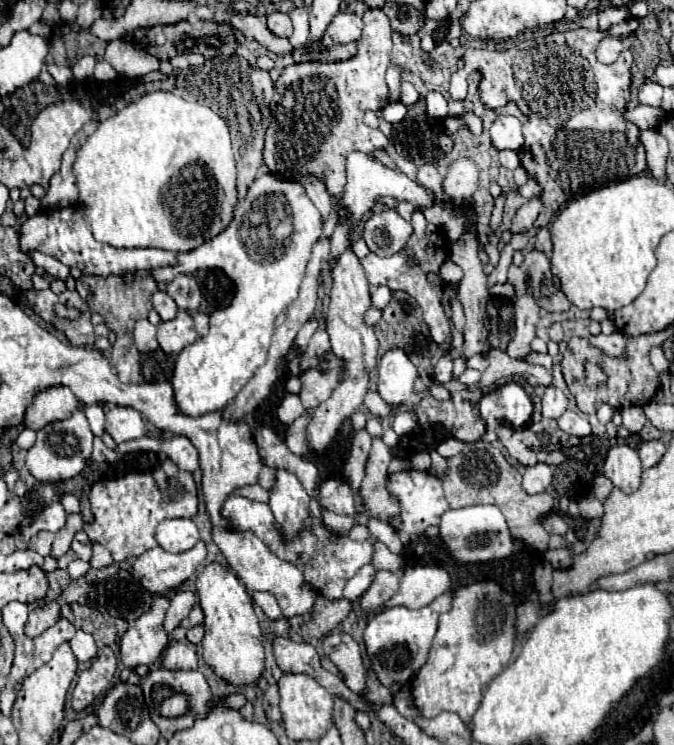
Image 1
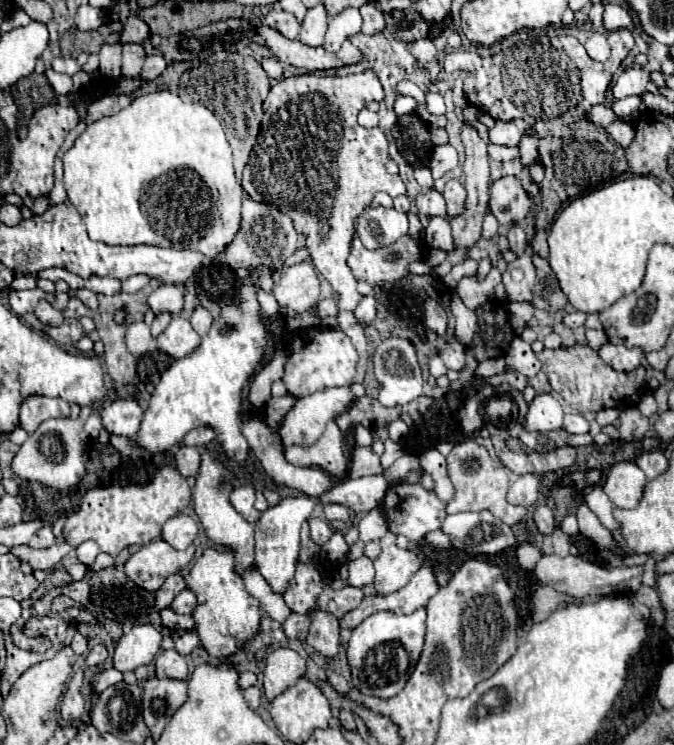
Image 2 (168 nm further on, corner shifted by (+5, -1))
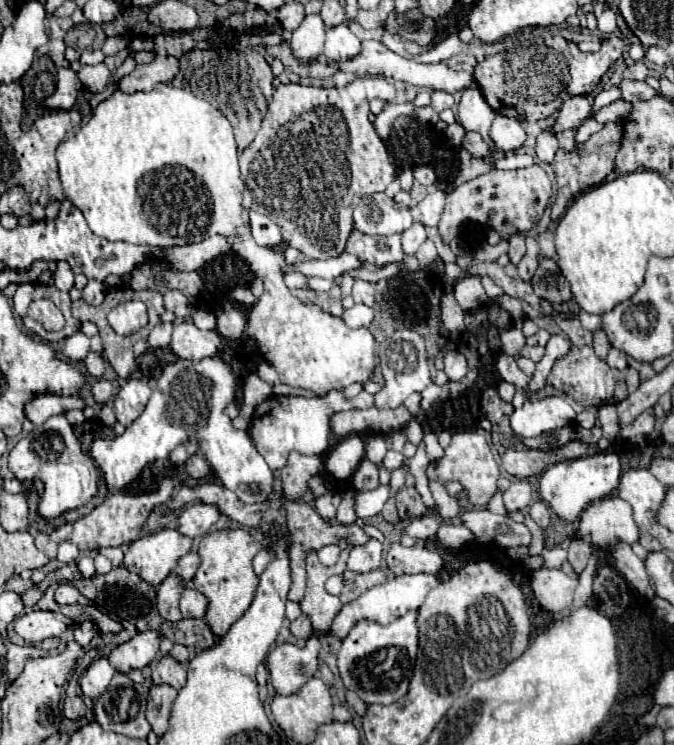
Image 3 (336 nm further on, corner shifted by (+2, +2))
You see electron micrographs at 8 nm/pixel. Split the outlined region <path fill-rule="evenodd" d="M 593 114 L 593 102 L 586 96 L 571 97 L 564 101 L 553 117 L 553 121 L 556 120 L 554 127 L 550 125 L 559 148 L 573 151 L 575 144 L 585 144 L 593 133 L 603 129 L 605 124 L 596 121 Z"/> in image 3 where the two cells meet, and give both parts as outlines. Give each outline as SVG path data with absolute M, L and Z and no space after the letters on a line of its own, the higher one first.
M586 96L571 97L564 101L553 117L553 121L556 120L554 127L550 125L551 132L557 137L559 148L573 151L578 129L587 119L592 118L593 114L593 102Z
M593 116L592 118L587 119L576 133L575 144L585 144L593 133L597 133L603 129L603 127L605 127L605 124L596 121Z

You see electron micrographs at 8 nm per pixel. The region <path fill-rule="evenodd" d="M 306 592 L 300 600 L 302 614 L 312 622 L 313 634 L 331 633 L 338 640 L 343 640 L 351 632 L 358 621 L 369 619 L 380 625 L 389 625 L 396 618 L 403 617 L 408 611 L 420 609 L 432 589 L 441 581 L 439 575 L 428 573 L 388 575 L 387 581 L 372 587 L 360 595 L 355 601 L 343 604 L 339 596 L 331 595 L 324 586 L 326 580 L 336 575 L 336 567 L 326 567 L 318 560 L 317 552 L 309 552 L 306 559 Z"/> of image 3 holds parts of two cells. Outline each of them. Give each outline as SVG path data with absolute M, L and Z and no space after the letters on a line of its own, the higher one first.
M309 552L306 559L306 592L300 600L302 614L312 622L313 634L331 633L334 618L343 603L339 596L331 595L324 586L326 580L336 575L336 567L326 567L318 560L317 552Z
M428 573L407 574L400 576L388 575L387 581L372 587L360 595L355 601L343 604L343 607L334 618L331 634L338 640L343 640L351 632L358 621L369 619L380 625L389 625L396 618L403 617L408 611L420 609L426 597L432 589L435 589L441 581L439 575Z

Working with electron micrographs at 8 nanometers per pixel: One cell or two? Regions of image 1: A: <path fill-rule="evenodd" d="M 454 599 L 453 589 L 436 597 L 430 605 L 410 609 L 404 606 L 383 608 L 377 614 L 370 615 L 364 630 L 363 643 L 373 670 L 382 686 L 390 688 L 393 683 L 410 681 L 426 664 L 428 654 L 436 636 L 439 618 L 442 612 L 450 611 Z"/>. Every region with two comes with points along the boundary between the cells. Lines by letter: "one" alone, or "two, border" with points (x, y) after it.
A: one

